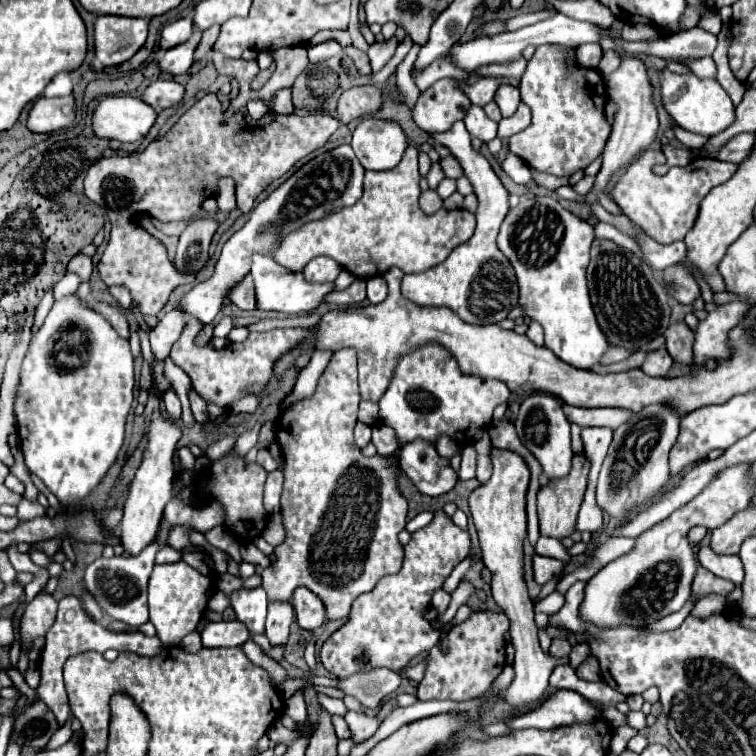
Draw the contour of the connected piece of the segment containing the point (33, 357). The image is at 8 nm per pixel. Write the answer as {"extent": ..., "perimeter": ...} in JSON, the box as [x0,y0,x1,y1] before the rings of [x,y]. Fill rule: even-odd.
{"extent":[15,295,135,509],"perimeter":[[[75,295],[57,301],[39,333],[33,337],[23,359],[21,383],[15,401],[15,417],[27,469],[35,473],[67,509],[77,509],[115,463],[125,439],[125,421],[133,403],[133,385],[135,379],[129,341],[121,339],[101,315],[85,307]],[[57,361],[87,363],[69,371]]]}

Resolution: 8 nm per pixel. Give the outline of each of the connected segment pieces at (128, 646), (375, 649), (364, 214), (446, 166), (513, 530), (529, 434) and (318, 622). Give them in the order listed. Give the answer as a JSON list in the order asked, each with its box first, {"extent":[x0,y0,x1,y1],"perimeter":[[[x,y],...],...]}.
[{"extent":[37,595,163,725],"perimeter":[[[67,595],[59,601],[59,611],[57,611],[57,619],[53,623],[53,627],[49,629],[49,633],[45,635],[45,647],[41,651],[41,663],[39,663],[39,671],[41,671],[41,683],[37,687],[37,695],[41,697],[41,701],[55,713],[57,721],[63,725],[71,713],[69,703],[67,703],[67,693],[65,693],[65,685],[63,685],[63,663],[67,661],[67,657],[77,655],[77,653],[85,653],[85,651],[99,651],[105,653],[107,649],[117,649],[117,651],[135,651],[139,655],[147,655],[153,657],[157,653],[161,653],[163,643],[157,637],[147,637],[141,631],[109,631],[107,625],[95,621],[91,615],[87,615],[87,611],[83,611],[81,601],[75,595]]]},{"extent":[323,511,469,681],"perimeter":[[[437,511],[429,525],[411,535],[411,541],[405,545],[401,571],[379,579],[373,591],[353,601],[349,621],[323,643],[323,667],[343,681],[355,673],[379,667],[401,671],[415,655],[429,651],[441,633],[425,619],[425,611],[431,607],[433,593],[443,587],[453,567],[469,555],[469,547],[469,533],[461,531],[443,511]]]},{"extent":[275,145,475,279],"perimeter":[[[409,145],[397,167],[365,173],[363,197],[353,207],[345,207],[325,219],[307,223],[287,235],[275,251],[277,263],[297,273],[313,257],[327,255],[357,279],[383,275],[391,267],[399,267],[403,273],[421,273],[439,265],[457,245],[473,235],[475,215],[467,209],[445,207],[433,215],[425,215],[417,205],[419,177],[417,151]]]},{"extent":[441,155,463,179],"perimeter":[[[447,155],[441,159],[441,167],[445,171],[445,177],[453,177],[453,179],[459,179],[463,175],[463,167],[461,163],[453,157],[453,155]]]},{"extent":[469,447,564,709],"perimeter":[[[491,447],[491,465],[493,465],[493,475],[487,483],[479,485],[471,495],[469,495],[469,509],[471,509],[471,517],[473,523],[477,527],[477,535],[481,541],[481,551],[483,551],[483,563],[487,565],[487,569],[491,571],[493,579],[491,579],[491,589],[493,589],[493,599],[495,603],[503,609],[503,613],[509,617],[511,621],[511,637],[513,637],[513,645],[515,645],[515,661],[513,661],[513,669],[515,669],[515,677],[509,685],[509,689],[505,691],[505,701],[515,707],[521,709],[525,707],[533,707],[537,703],[541,703],[547,687],[549,687],[549,675],[553,671],[555,665],[564,664],[564,658],[551,657],[545,655],[539,647],[539,637],[537,637],[537,625],[533,621],[535,613],[533,613],[533,601],[527,595],[527,583],[523,577],[523,541],[527,537],[527,513],[525,513],[525,493],[527,493],[527,485],[529,485],[529,469],[525,465],[525,461],[507,449],[497,449]]]},{"extent":[517,393,573,481],"perimeter":[[[533,393],[525,397],[517,421],[517,435],[521,443],[533,453],[533,457],[541,463],[543,473],[547,475],[549,481],[553,479],[563,479],[571,471],[571,461],[573,461],[573,451],[571,451],[571,423],[561,411],[561,401],[555,395],[549,393]]]},{"extent":[293,587,325,631],"perimeter":[[[297,587],[295,589],[293,607],[295,607],[297,623],[303,629],[315,631],[315,629],[319,629],[325,623],[325,605],[307,587]]]}]

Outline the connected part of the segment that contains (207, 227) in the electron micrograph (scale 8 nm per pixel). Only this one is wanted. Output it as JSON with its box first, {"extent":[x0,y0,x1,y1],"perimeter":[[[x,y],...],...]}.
{"extent":[175,217,219,275],"perimeter":[[[205,217],[189,221],[187,229],[179,237],[177,255],[175,255],[175,271],[181,275],[197,275],[207,263],[207,251],[213,233],[217,231],[219,223]]]}

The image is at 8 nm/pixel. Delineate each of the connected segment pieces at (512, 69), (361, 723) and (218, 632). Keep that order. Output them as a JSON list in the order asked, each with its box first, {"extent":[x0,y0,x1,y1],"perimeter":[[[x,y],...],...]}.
[{"extent":[477,57,527,79],"perimeter":[[[523,57],[511,61],[511,63],[505,63],[505,65],[487,65],[487,67],[481,67],[477,69],[477,73],[489,73],[489,75],[509,75],[513,79],[521,79],[523,71],[527,67],[527,61]]]},{"extent":[345,699,397,743],"perimeter":[[[389,699],[389,701],[383,703],[383,707],[379,709],[377,715],[361,715],[361,713],[355,713],[355,711],[347,711],[345,721],[349,725],[349,731],[351,731],[353,739],[355,739],[355,743],[361,743],[361,741],[373,737],[373,733],[383,723],[383,719],[395,709],[397,709],[397,701]]]},{"extent":[203,621,249,647],"perimeter":[[[241,621],[207,623],[203,633],[203,647],[239,647],[249,639],[249,631]]]}]

